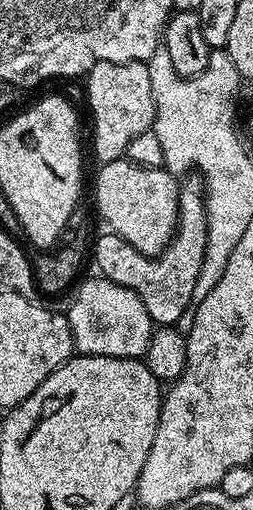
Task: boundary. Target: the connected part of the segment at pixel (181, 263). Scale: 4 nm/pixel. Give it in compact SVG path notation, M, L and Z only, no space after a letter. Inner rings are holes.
M188 177L180 185L179 204L181 224L176 226L171 243L155 258L137 252L133 244L110 232L104 232L93 242L93 258L95 254L95 266L99 269L96 271L113 284L121 284L121 288L129 288L135 293L141 304L145 304L145 312L149 312L156 327L175 326L181 316L192 309L193 287L197 284L197 276L201 276L201 264L205 260L207 199L205 187L198 177Z

